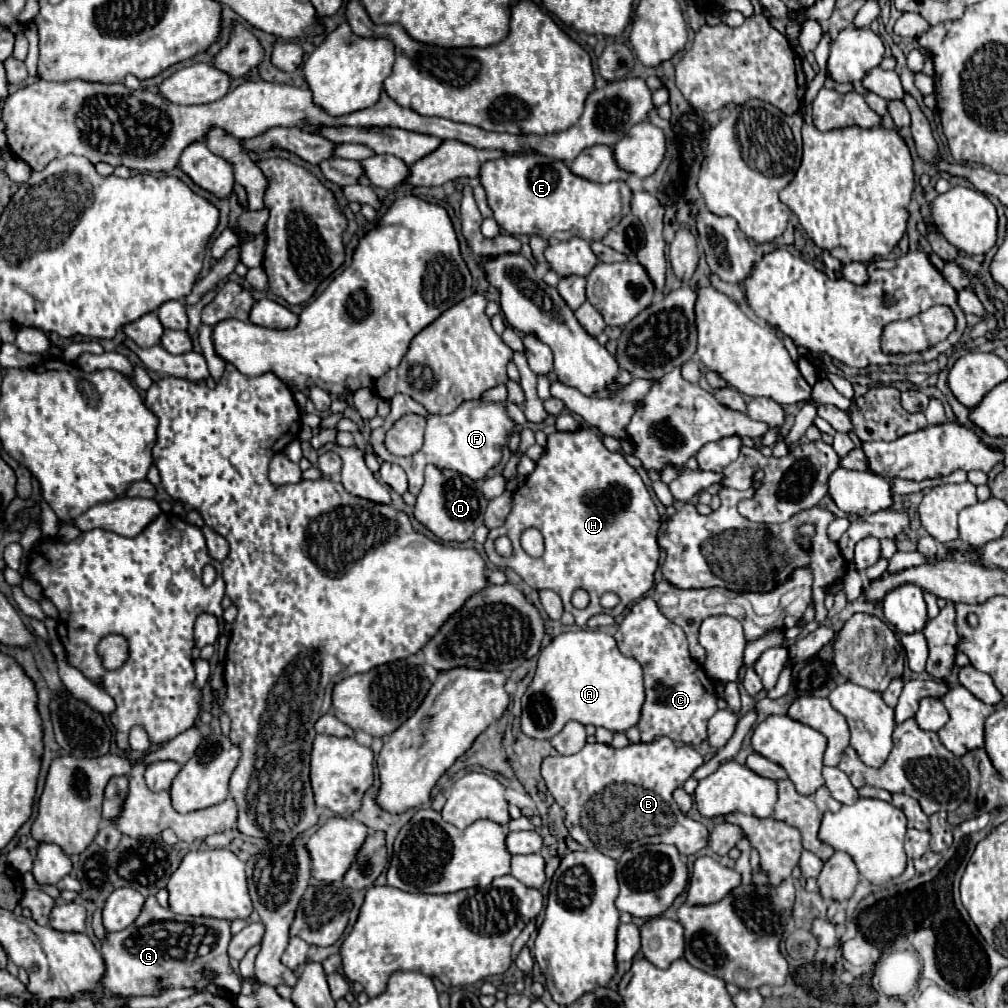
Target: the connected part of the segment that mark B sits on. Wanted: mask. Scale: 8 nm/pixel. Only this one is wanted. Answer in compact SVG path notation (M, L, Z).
M668 737L652 743L630 743L624 749L586 743L580 753L546 757L542 777L566 813L564 825L570 837L584 849L598 849L620 859L624 851L640 845L670 843L682 855L692 855L706 847L708 829L678 809L672 791L682 787L702 763L704 759L694 747L676 745Z

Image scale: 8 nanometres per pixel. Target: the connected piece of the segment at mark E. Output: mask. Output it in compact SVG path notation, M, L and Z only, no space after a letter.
M502 155L498 159L488 159L480 167L480 183L486 191L496 223L510 235L540 235L544 239L558 241L580 237L584 241L598 241L606 235L606 231L610 231L610 227L614 227L614 223L630 213L632 191L624 181L594 183L574 175L566 163L546 155Z

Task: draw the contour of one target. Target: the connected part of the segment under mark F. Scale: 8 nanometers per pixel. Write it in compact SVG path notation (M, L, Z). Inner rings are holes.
M394 395L392 403L392 411L386 417L386 421L396 421L406 413L418 413L428 417L428 427L426 427L426 441L422 451L410 455L410 457L396 457L390 455L384 447L384 433L386 433L386 423L378 429L372 431L372 439L370 445L374 449L374 453L388 463L396 463L400 465L406 475L408 475L408 485L410 485L410 493L418 495L422 489L422 473L424 467L428 463L434 463L436 467L442 469L452 469L458 471L462 475L468 475L470 479L482 479L486 477L486 473L502 459L502 449L506 445L506 437L510 433L510 429L514 427L514 421L506 415L504 411L504 403L484 403L484 401L466 401L462 403L454 413L448 415L432 415L428 413L420 403L416 403L414 399L406 397L406 395Z

